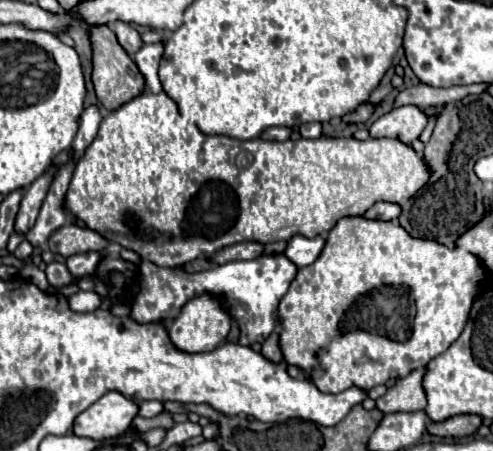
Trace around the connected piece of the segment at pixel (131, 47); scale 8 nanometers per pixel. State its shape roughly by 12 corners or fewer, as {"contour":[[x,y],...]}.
{"contour":[[114,22],[114,34],[128,52],[142,46],[140,34],[128,22]]}

